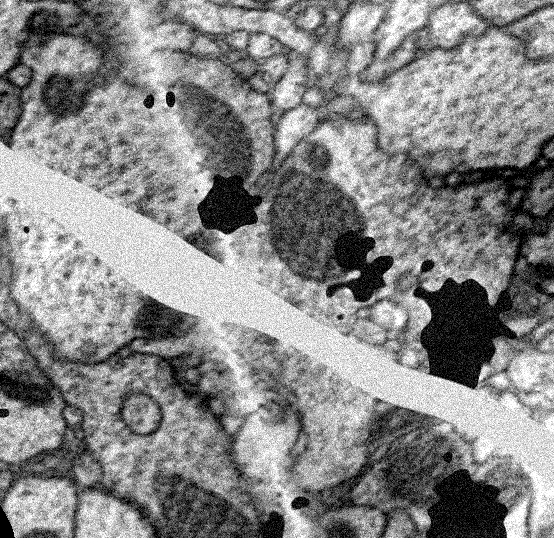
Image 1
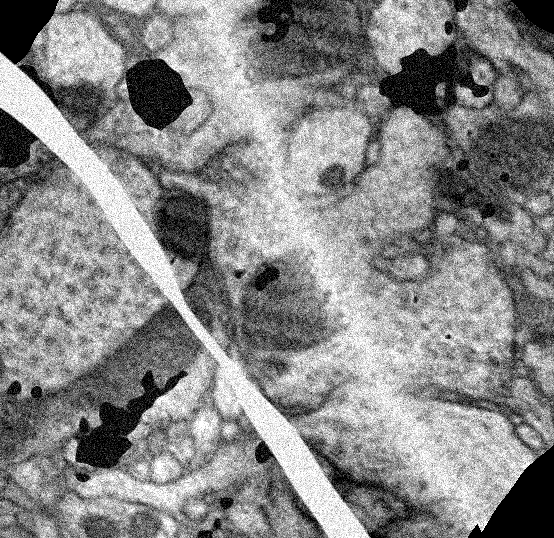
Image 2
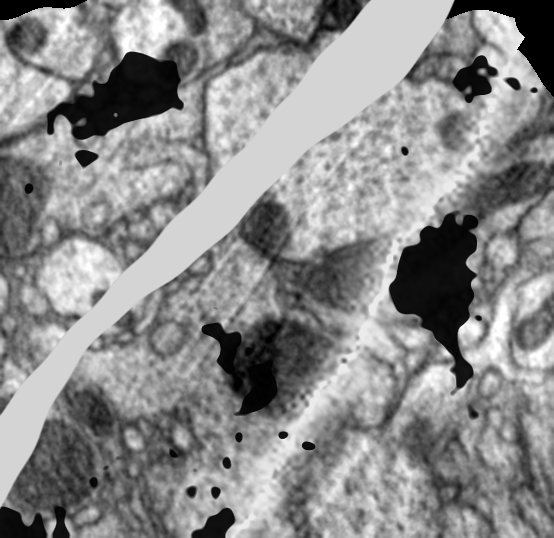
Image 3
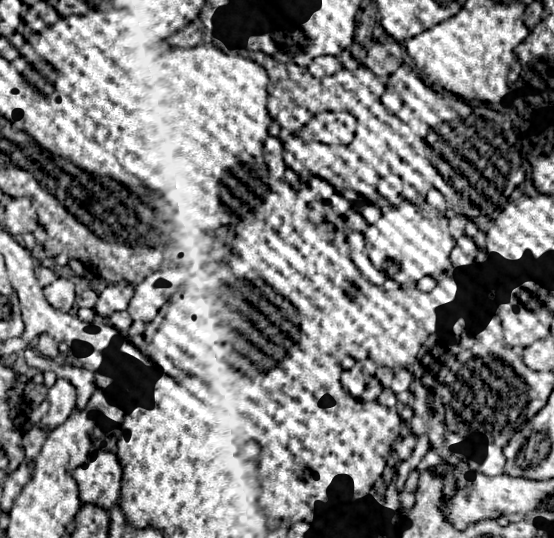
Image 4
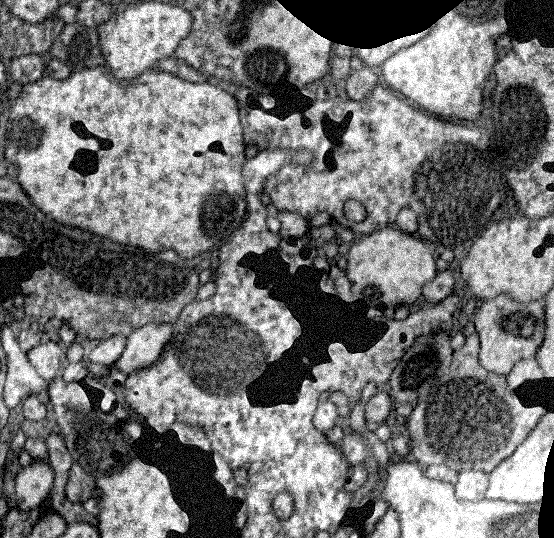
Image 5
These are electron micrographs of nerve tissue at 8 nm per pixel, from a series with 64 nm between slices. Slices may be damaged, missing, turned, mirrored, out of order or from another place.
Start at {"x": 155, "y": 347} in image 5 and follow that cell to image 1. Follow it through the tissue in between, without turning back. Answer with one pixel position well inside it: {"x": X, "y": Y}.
{"x": 293, "y": 124}

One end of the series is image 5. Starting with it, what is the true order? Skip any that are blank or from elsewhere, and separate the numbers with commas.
5, 3, 4, 2, 1

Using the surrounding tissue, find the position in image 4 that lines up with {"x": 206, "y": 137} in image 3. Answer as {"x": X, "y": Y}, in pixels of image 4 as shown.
{"x": 267, "y": 122}

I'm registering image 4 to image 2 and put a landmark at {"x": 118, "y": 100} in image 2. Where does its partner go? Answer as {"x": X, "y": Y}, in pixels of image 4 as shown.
{"x": 306, "y": 64}

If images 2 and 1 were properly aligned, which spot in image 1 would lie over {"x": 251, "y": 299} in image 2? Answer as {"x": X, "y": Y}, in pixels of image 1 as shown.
{"x": 278, "y": 213}

